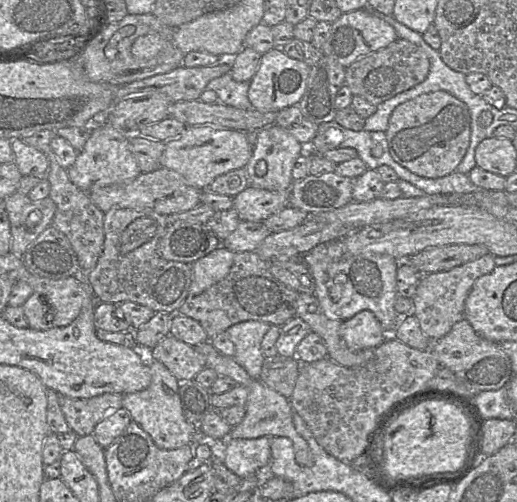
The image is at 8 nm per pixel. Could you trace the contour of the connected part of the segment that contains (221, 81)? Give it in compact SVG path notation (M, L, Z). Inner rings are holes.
M230 73L211 80L206 89L216 92L218 102L241 110L254 110L248 99L250 82L235 81Z

